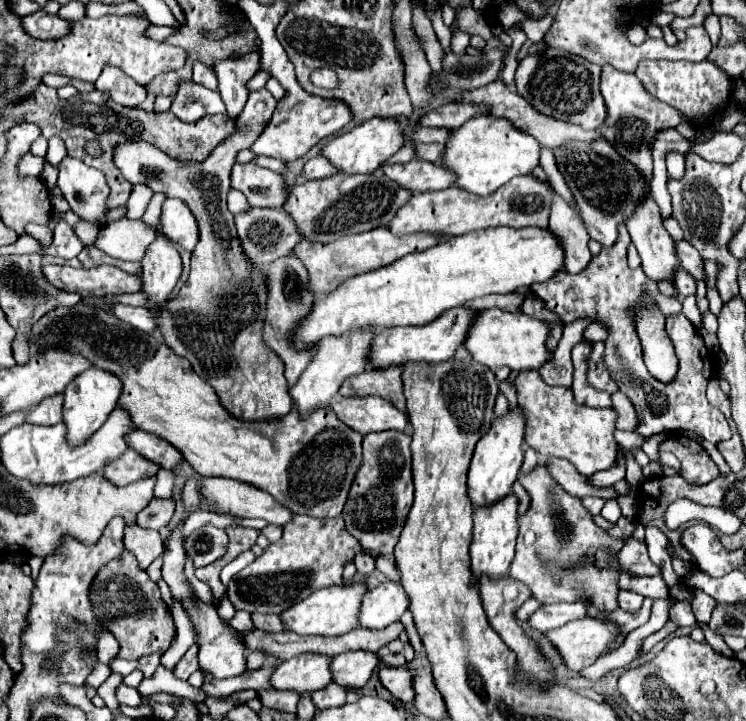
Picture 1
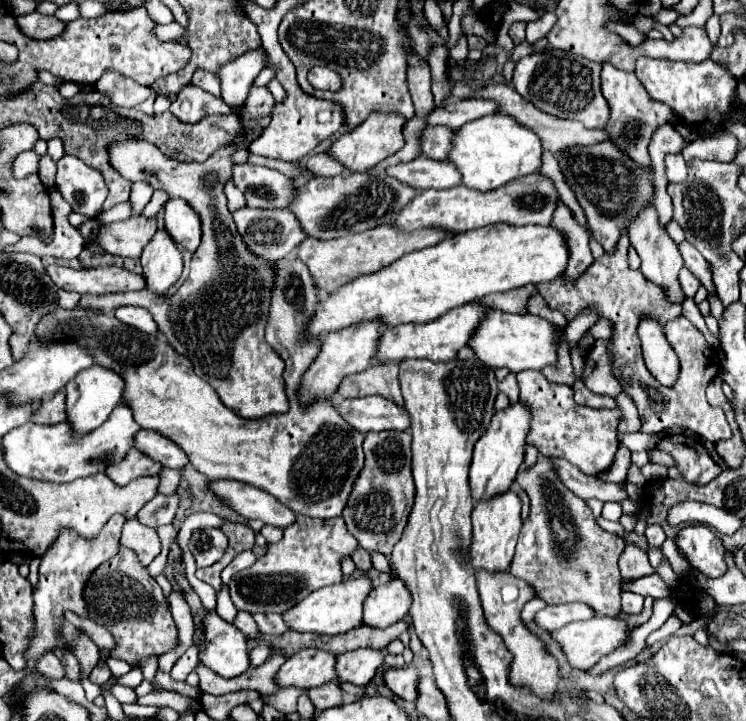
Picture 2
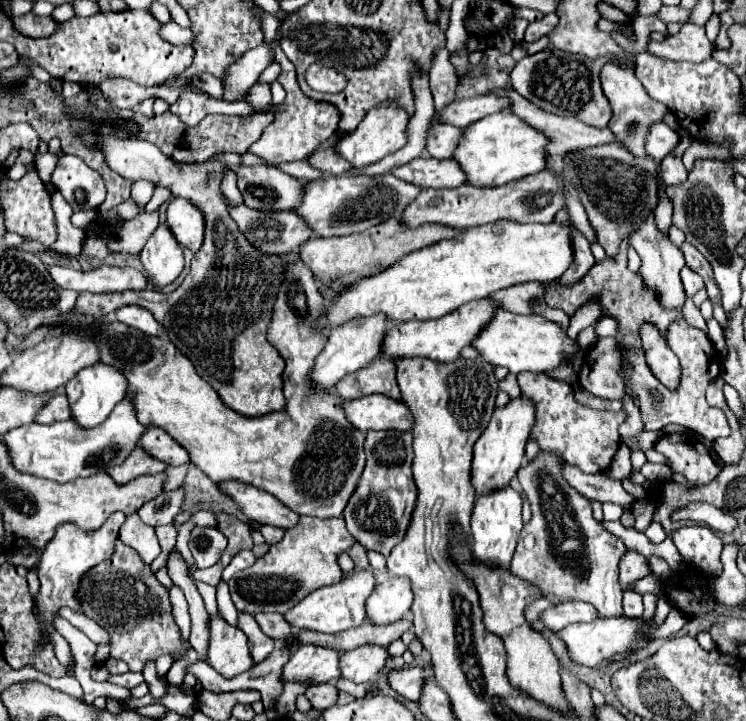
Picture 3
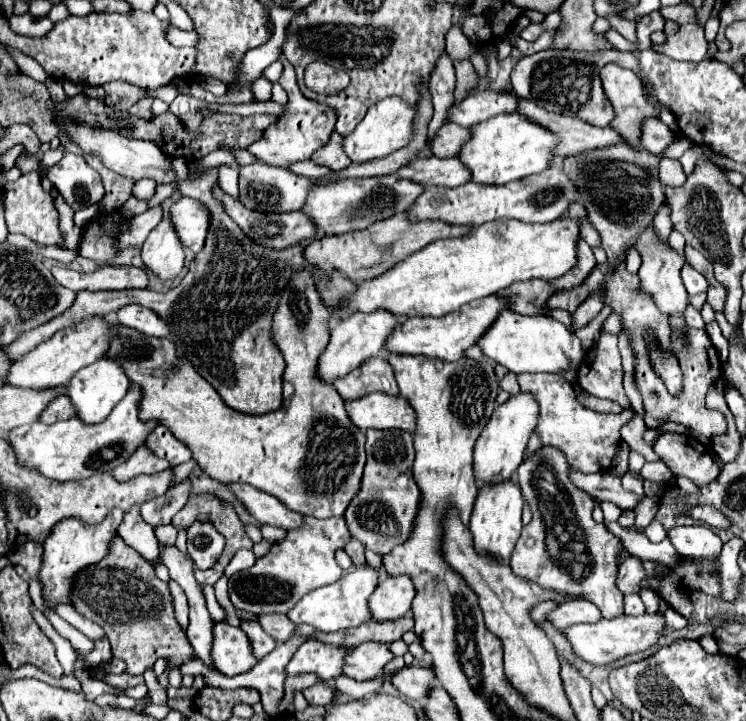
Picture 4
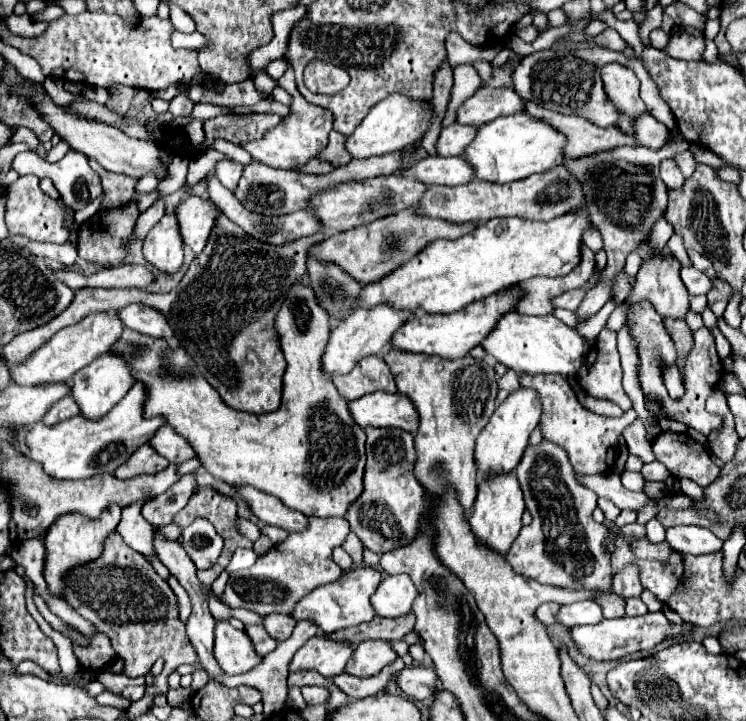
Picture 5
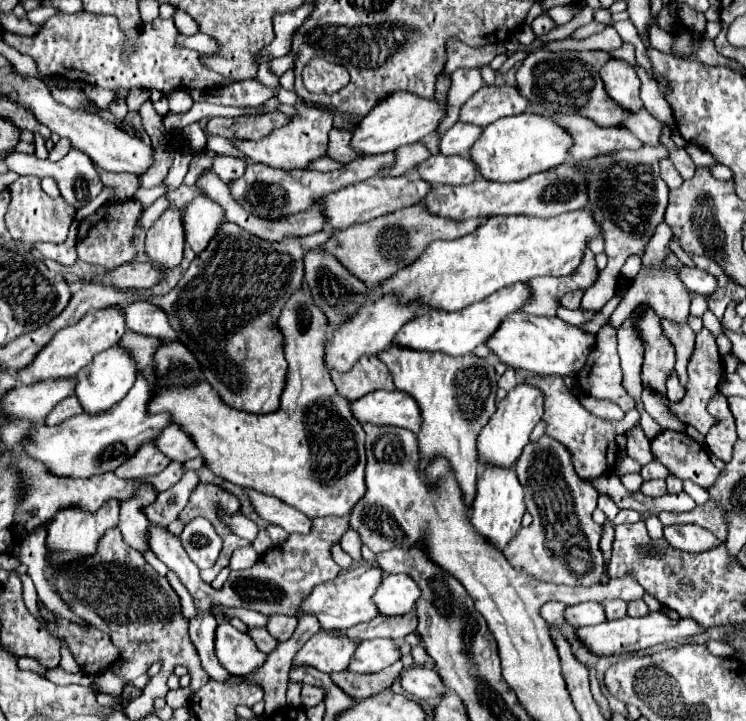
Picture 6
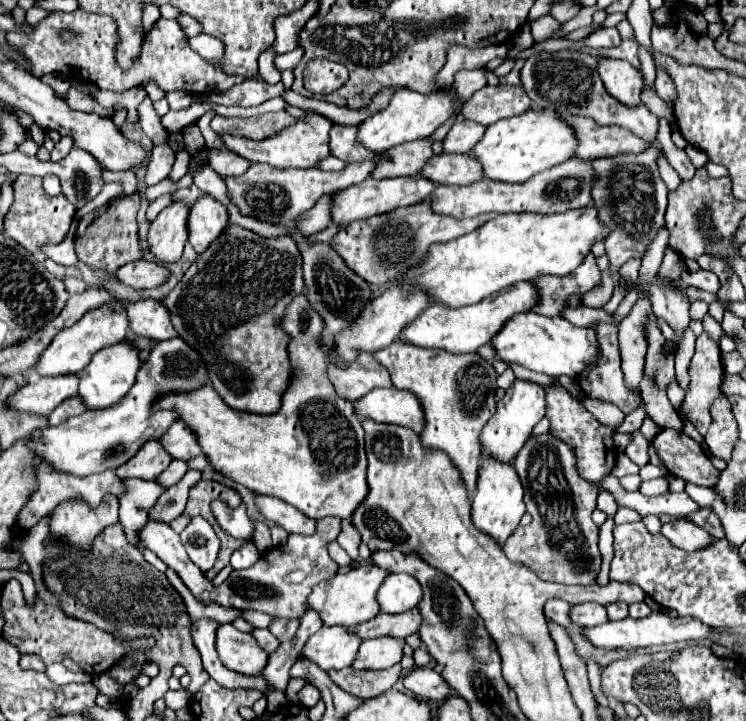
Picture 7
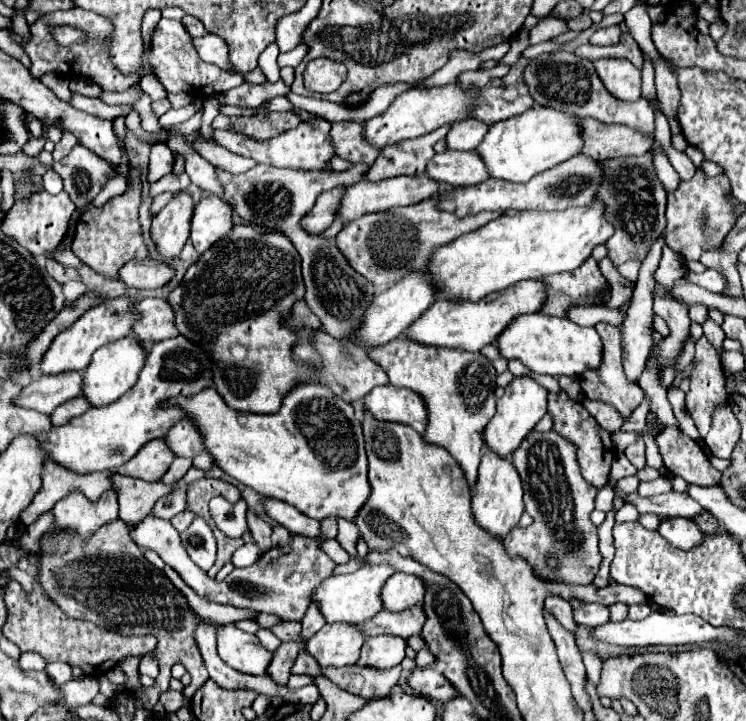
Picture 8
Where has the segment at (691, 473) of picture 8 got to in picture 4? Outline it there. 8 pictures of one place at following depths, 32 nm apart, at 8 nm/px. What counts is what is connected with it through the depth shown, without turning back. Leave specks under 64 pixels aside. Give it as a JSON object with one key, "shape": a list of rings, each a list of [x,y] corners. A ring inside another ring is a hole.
{"shape":[[[662,434],[656,440],[656,454],[676,476],[686,476],[704,486],[720,474],[720,466],[712,460],[702,442],[685,434]]]}

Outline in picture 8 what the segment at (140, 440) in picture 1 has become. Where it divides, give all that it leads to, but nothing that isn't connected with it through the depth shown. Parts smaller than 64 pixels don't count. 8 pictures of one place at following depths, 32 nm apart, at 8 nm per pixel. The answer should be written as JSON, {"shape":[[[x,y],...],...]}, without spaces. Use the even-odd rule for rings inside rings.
{"shape":[[[188,420],[176,422],[164,436],[164,442],[174,456],[182,458],[194,458],[204,452],[204,446],[200,444],[200,432],[196,432]]]}

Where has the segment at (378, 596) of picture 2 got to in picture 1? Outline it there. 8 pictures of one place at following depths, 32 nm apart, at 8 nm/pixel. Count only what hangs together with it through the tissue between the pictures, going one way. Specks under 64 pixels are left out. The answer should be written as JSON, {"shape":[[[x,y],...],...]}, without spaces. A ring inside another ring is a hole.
{"shape":[[[384,582],[368,590],[360,604],[358,624],[362,628],[386,628],[408,610],[408,596],[402,584]]]}

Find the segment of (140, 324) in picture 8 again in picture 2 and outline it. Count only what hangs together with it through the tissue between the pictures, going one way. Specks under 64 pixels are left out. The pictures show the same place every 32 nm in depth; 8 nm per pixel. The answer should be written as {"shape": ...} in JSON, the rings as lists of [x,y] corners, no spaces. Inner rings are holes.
{"shape":[[[120,306],[120,308],[116,308],[116,318],[118,320],[124,320],[124,324],[134,326],[134,328],[138,328],[142,332],[148,332],[148,334],[156,334],[158,332],[156,322],[154,322],[152,314],[146,308]]]}

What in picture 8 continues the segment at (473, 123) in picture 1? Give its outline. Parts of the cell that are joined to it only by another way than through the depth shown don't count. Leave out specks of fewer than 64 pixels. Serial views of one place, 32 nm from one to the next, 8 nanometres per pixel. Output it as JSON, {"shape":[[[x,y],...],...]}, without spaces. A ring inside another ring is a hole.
{"shape":[[[530,108],[520,116],[512,116],[512,120],[500,120],[492,124],[484,140],[476,146],[476,154],[482,158],[490,178],[528,182],[532,176],[576,156],[580,148],[582,138],[576,118],[552,108]]]}

